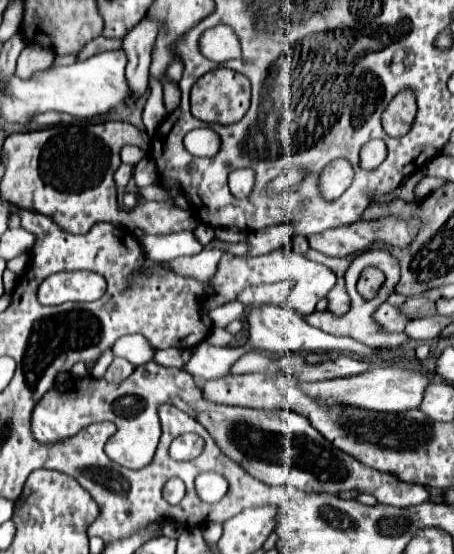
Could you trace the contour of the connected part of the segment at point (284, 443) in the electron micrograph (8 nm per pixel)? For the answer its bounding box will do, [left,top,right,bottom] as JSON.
[32,360,430,508]

